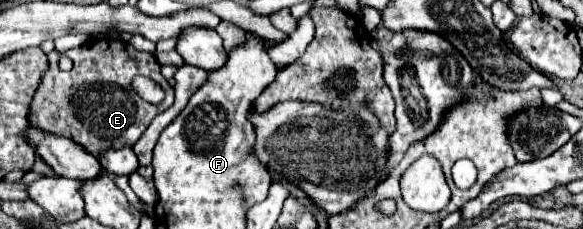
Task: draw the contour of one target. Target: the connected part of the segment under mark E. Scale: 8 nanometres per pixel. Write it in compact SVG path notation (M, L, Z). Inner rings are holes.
M94 38L80 48L68 50L66 56L74 62L74 68L70 72L62 72L58 68L60 54L56 50L48 54L50 68L44 74L44 80L40 82L40 88L36 90L36 96L32 100L30 122L38 124L54 136L74 140L94 156L108 148L134 146L152 122L152 118L170 108L174 102L174 88L160 74L160 64L156 56L148 52L138 52L128 42ZM136 74L156 80L166 92L166 98L160 104L144 102L130 86Z

